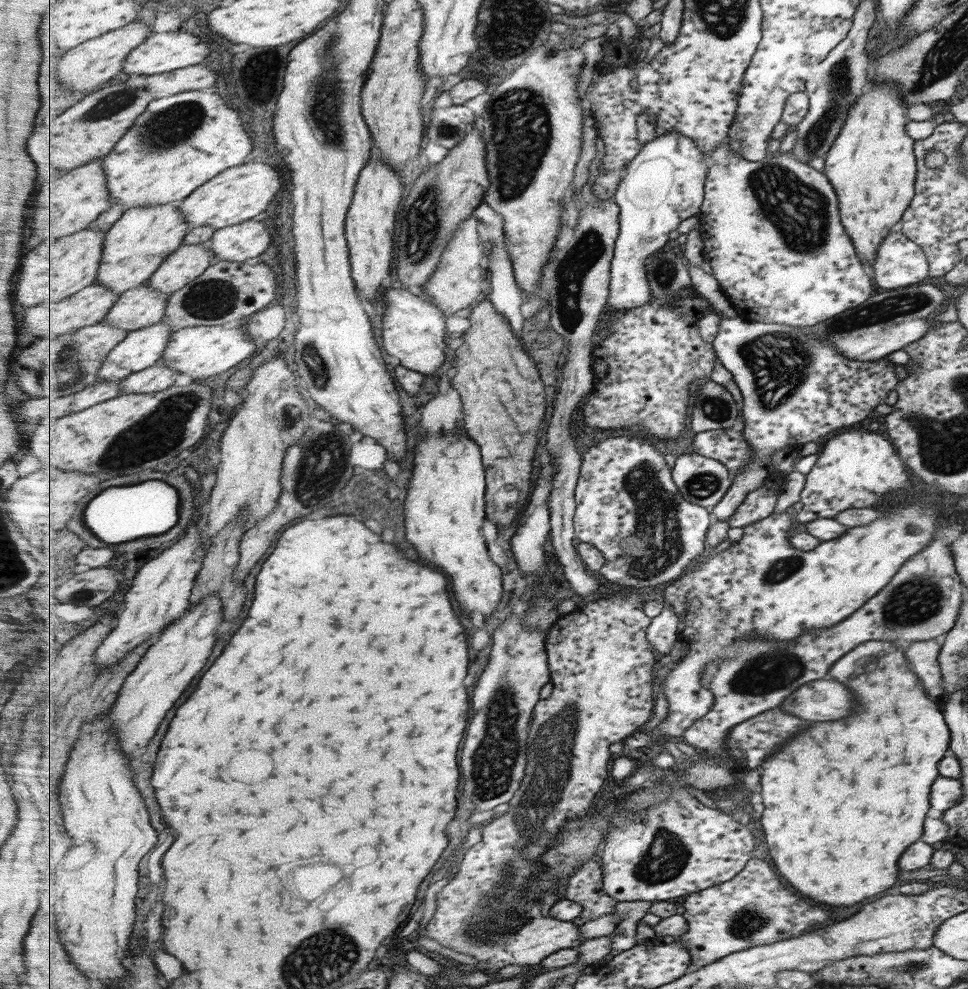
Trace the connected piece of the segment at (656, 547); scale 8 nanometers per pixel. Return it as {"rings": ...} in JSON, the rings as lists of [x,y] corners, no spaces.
{"rings":[[[616,434],[601,442],[597,442],[582,456],[581,464],[581,479],[576,488],[577,510],[574,518],[574,526],[576,530],[576,538],[579,541],[593,544],[606,557],[606,564],[603,565],[600,573],[607,581],[620,584],[628,588],[630,591],[639,591],[643,586],[659,586],[663,582],[673,582],[685,574],[685,570],[699,558],[699,554],[705,552],[705,538],[707,538],[708,530],[713,523],[713,516],[709,514],[709,510],[701,505],[696,505],[694,502],[687,500],[677,490],[676,482],[673,482],[674,476],[671,476],[671,468],[665,462],[665,455],[661,454],[651,439],[645,438],[637,434]]]}

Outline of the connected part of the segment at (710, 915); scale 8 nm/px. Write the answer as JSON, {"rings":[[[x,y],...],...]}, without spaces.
{"rings":[[[755,857],[735,878],[690,894],[683,906],[683,915],[690,924],[689,932],[679,937],[679,941],[692,953],[689,973],[741,950],[801,936],[807,933],[807,928],[827,920],[827,912],[821,910],[821,906],[797,896],[779,880],[765,860]]]}

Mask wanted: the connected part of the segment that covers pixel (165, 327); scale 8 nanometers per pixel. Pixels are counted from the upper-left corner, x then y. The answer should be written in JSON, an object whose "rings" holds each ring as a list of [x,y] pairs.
{"rings":[[[165,321],[130,332],[105,358],[97,382],[123,381],[131,374],[157,364],[173,334],[173,327]]]}

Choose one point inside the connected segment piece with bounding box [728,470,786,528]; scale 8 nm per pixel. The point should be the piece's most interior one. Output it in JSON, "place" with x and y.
{"place":[759,504]}

